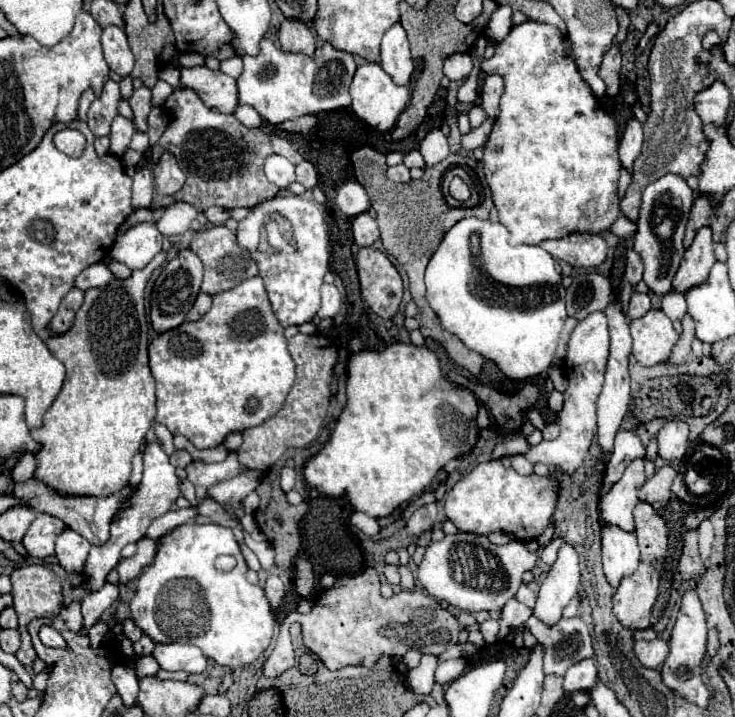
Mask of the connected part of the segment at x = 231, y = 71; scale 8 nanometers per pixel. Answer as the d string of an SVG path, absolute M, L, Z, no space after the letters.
M227 58L221 62L221 72L231 76L231 78L239 78L243 72L243 62L241 58Z

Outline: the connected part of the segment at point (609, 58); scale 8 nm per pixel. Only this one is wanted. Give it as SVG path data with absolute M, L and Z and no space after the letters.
M613 44L609 48L609 52L605 54L603 58L603 64L601 64L601 70L599 70L599 76L605 80L607 84L607 94L609 96L615 96L620 91L620 72L621 70L621 52L619 52L619 46Z

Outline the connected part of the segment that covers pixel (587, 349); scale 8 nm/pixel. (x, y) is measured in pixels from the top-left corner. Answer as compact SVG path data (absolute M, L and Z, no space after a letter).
M593 312L591 316L583 318L575 330L571 332L571 338L567 342L567 356L565 356L565 376L567 376L567 392L565 392L565 404L559 412L559 426L561 434L553 442L539 442L537 446L531 446L525 458L529 462L543 462L553 468L561 468L567 474L573 474L589 454L589 448L593 444L595 432L597 432L597 398L603 388L603 376L607 366L607 354L609 354L609 330L607 330L607 318L603 312Z

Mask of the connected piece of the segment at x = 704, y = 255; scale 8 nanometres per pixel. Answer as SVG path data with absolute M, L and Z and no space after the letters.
M701 228L697 232L693 244L685 250L681 266L673 280L673 292L685 294L687 290L703 284L703 280L707 280L713 264L715 264L715 256L713 256L711 230Z

